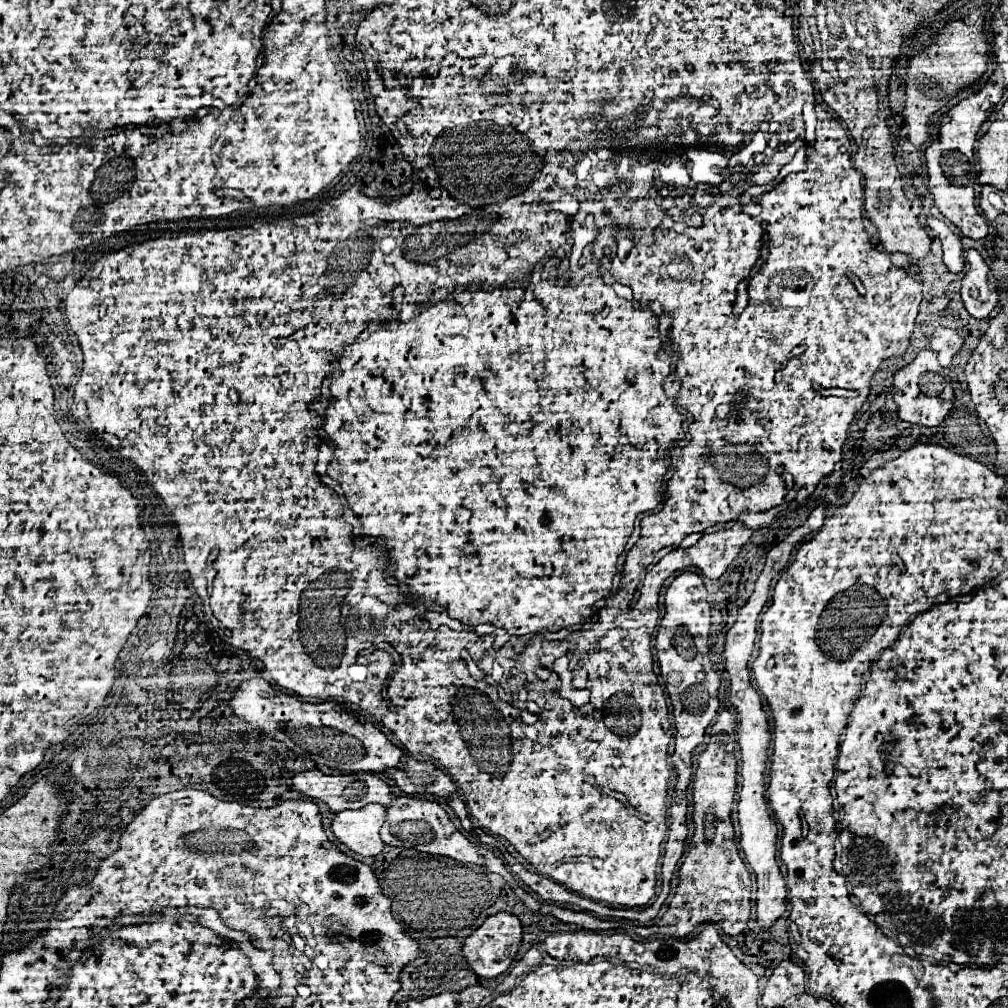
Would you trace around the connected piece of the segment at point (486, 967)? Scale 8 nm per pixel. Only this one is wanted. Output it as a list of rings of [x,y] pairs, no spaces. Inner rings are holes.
[[[497,912],[493,916],[487,916],[485,922],[471,936],[465,938],[463,958],[467,960],[469,968],[479,978],[497,978],[513,962],[513,958],[519,950],[519,944],[521,944],[521,922],[519,922],[519,918],[515,914],[509,914],[509,912]]]

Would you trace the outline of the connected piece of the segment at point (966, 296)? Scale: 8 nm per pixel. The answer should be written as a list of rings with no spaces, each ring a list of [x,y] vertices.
[[[969,248],[965,250],[965,258],[967,258],[967,268],[961,280],[963,304],[973,318],[987,318],[995,308],[999,294],[997,290],[989,288],[989,282],[987,282],[989,268],[981,258],[981,254],[975,248]]]

